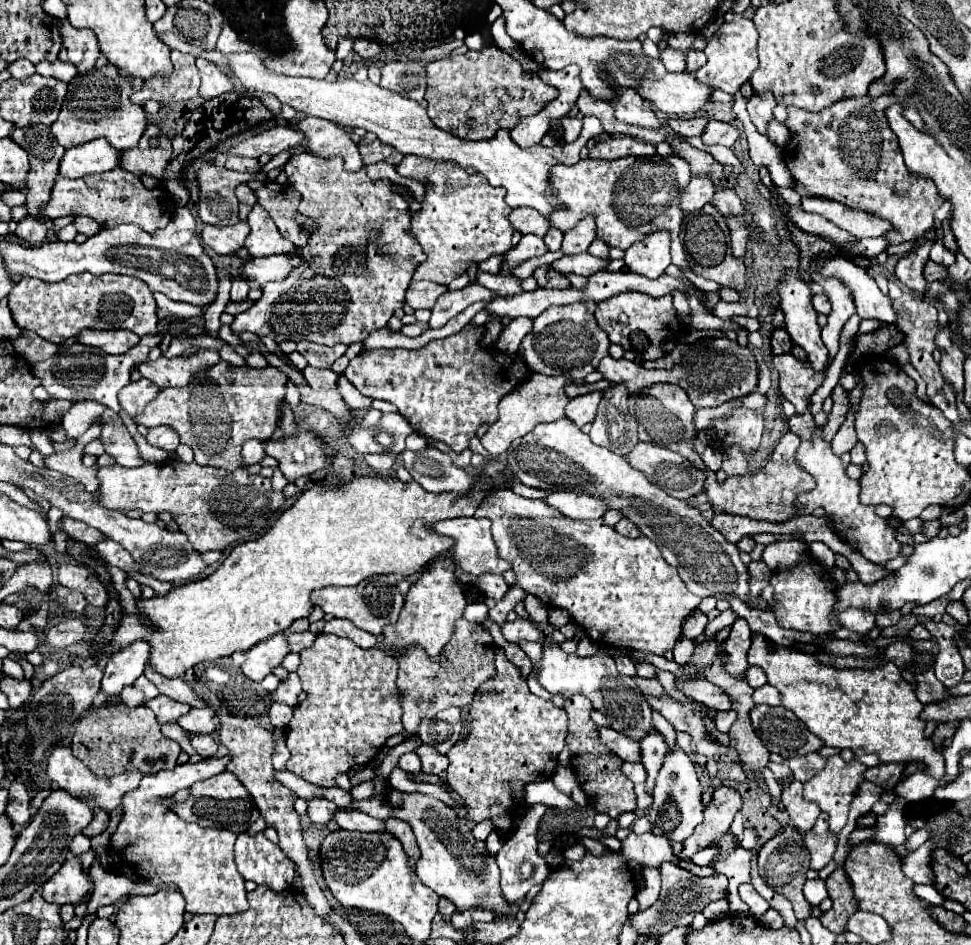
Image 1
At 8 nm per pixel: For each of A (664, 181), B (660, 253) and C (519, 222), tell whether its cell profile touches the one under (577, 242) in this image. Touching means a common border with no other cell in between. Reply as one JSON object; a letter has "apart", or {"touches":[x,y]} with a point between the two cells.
{"A":{"touches":[581,219]},"B":"apart","C":"apart"}

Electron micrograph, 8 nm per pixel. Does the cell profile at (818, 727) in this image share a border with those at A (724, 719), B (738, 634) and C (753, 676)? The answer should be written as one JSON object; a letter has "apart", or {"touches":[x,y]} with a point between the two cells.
{"A":"apart","B":{"touches":[748,649]},"C":{"touches":[762,669]}}

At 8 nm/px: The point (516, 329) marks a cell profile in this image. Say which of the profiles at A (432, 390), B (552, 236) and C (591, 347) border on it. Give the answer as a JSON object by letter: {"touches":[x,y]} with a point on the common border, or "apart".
{"A":{"touches":[503,353]},"B":"apart","C":{"touches":[525,335]}}

